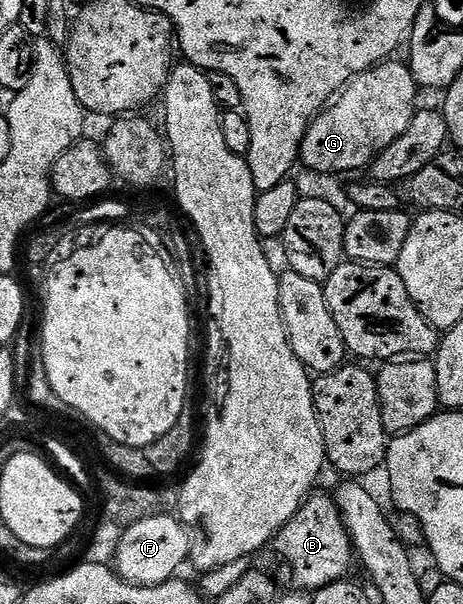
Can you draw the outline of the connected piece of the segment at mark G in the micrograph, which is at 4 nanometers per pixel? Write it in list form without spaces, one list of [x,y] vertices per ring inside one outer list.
[[[398,59],[384,61],[366,73],[361,73],[337,94],[333,104],[323,109],[308,127],[302,140],[301,164],[306,164],[314,173],[350,173],[353,169],[365,170],[389,145],[396,143],[396,139],[400,139],[404,131],[408,131],[408,123],[412,123],[416,106],[419,104],[418,93],[420,94],[420,86],[415,81],[409,64],[402,62],[401,65]]]

